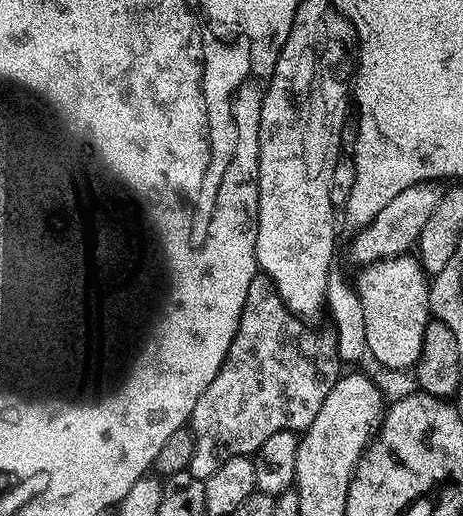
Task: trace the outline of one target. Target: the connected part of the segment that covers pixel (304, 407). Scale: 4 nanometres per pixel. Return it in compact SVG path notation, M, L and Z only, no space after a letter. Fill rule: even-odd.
M228 352L214 382L206 386L202 398L198 398L198 406L194 406L190 421L191 435L195 440L195 456L190 467L194 478L208 480L210 474L218 470L221 458L252 456L262 446L262 442L274 434L303 433L310 422L314 422L318 410L322 410L322 402L326 402L326 394L330 394L334 382L338 382L342 375L342 364L320 362L318 378L312 366L304 366L298 372L300 380L280 380L280 386L276 386L276 380L252 380L254 374L248 374L246 368L248 366L242 364L242 358L234 360L234 352ZM268 388L272 388L270 394Z

